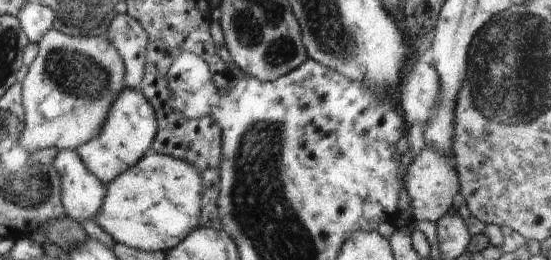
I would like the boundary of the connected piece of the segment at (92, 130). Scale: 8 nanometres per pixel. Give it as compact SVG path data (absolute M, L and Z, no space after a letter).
M52 27L38 42L38 54L21 82L25 126L19 144L28 153L44 148L76 151L95 138L113 102L126 87L124 66L105 34L69 36Z

